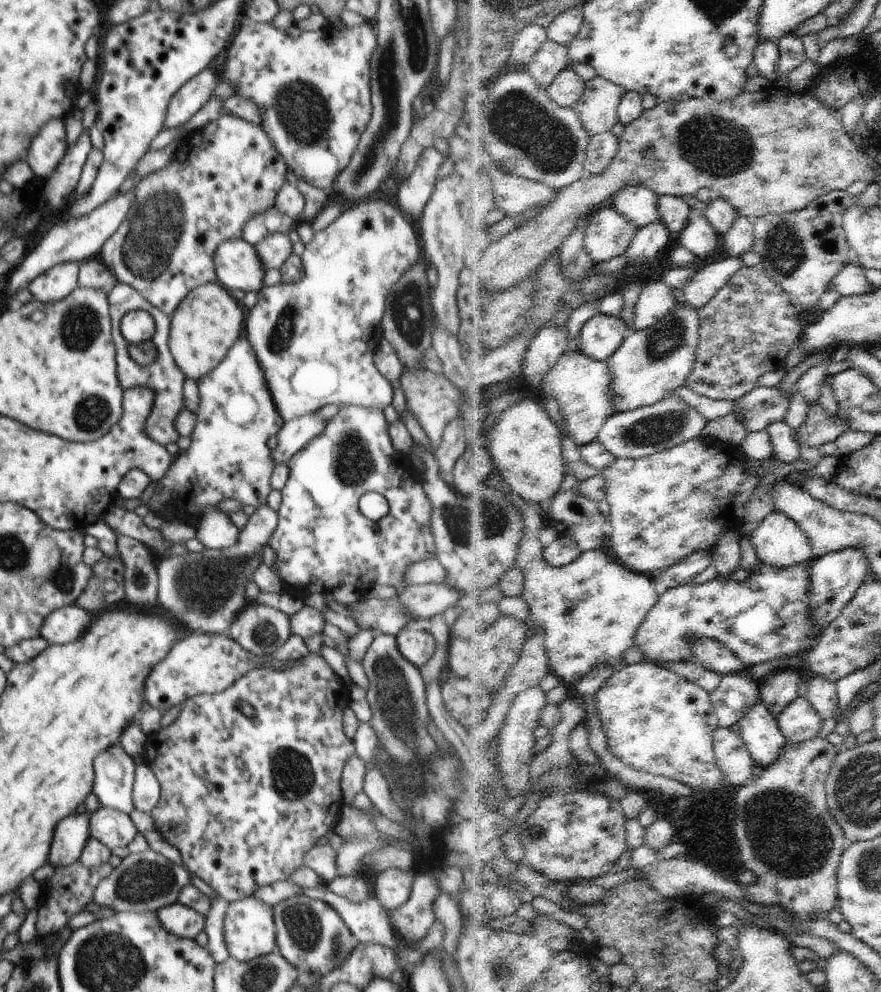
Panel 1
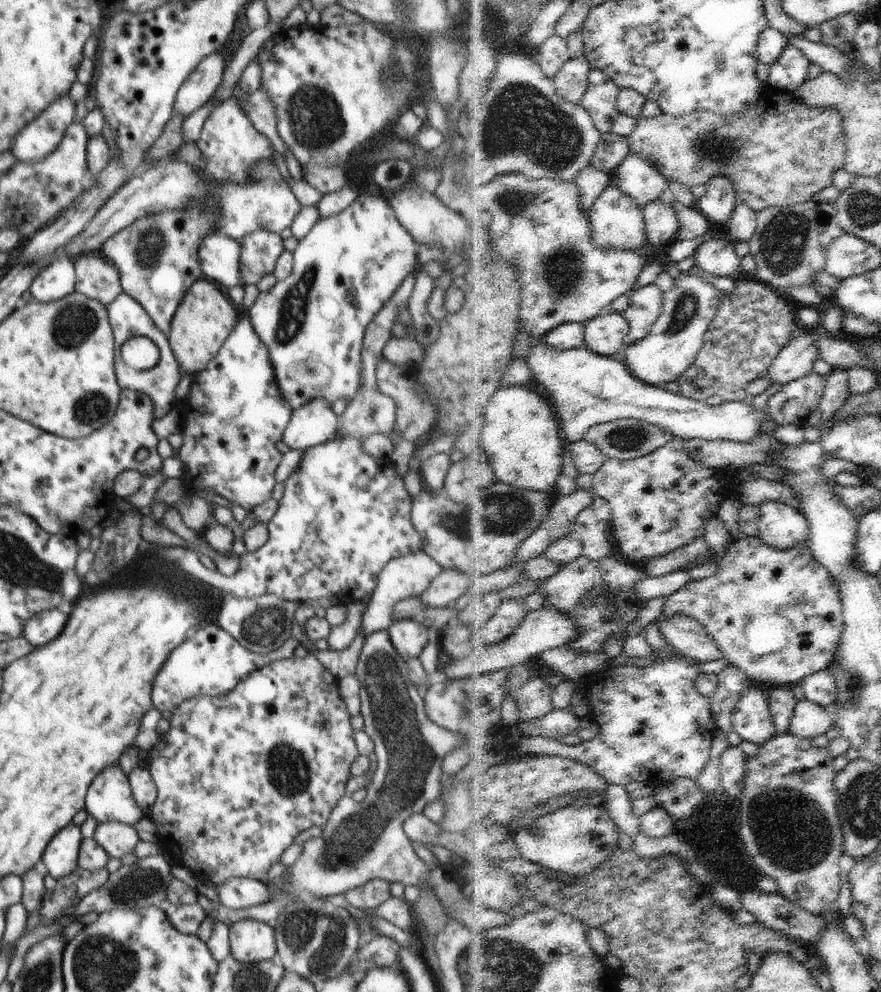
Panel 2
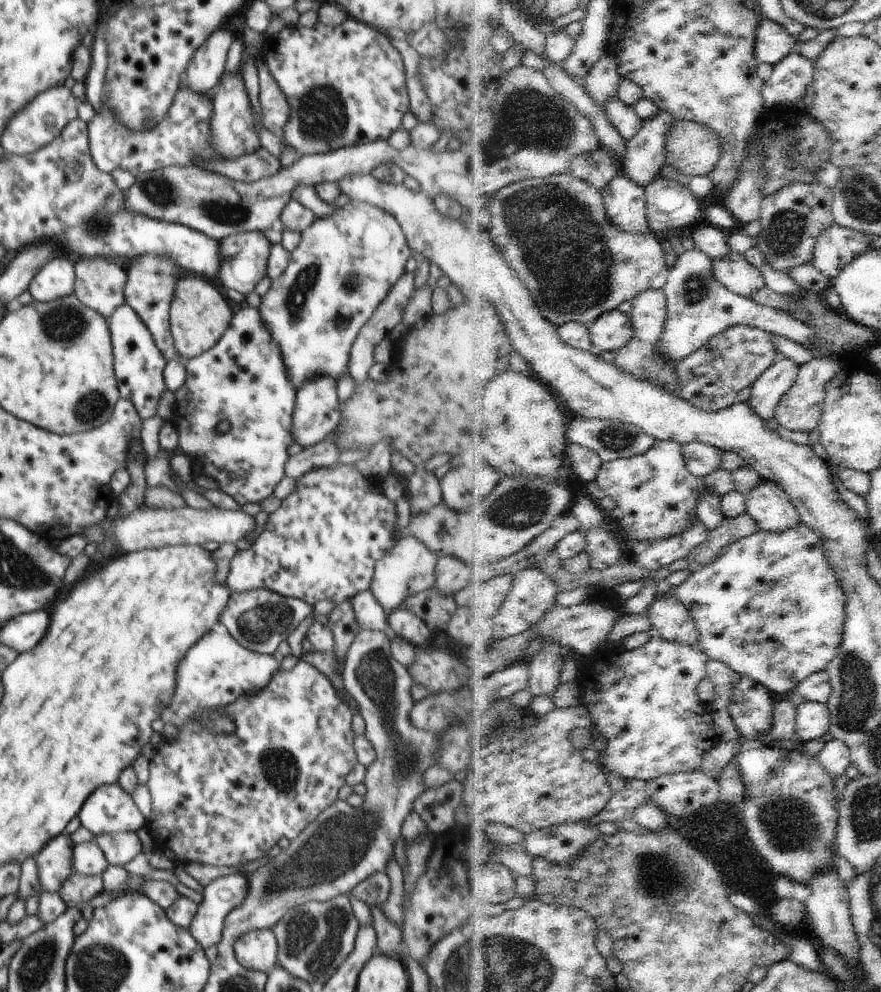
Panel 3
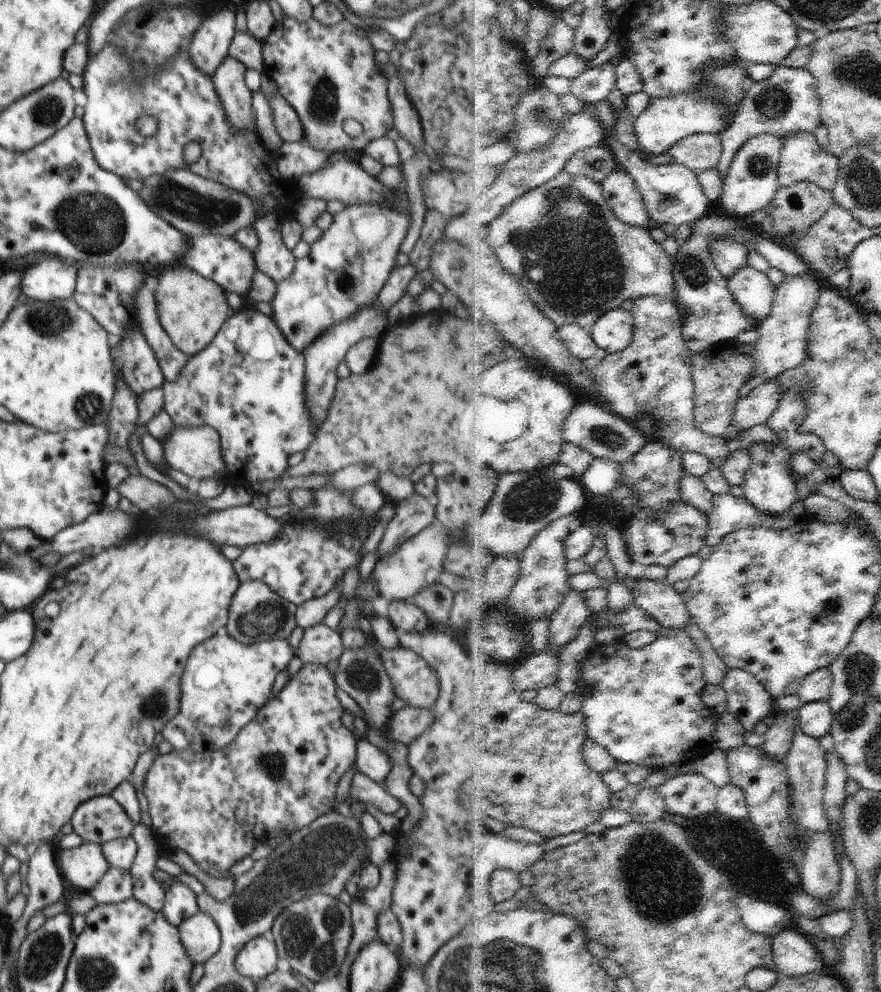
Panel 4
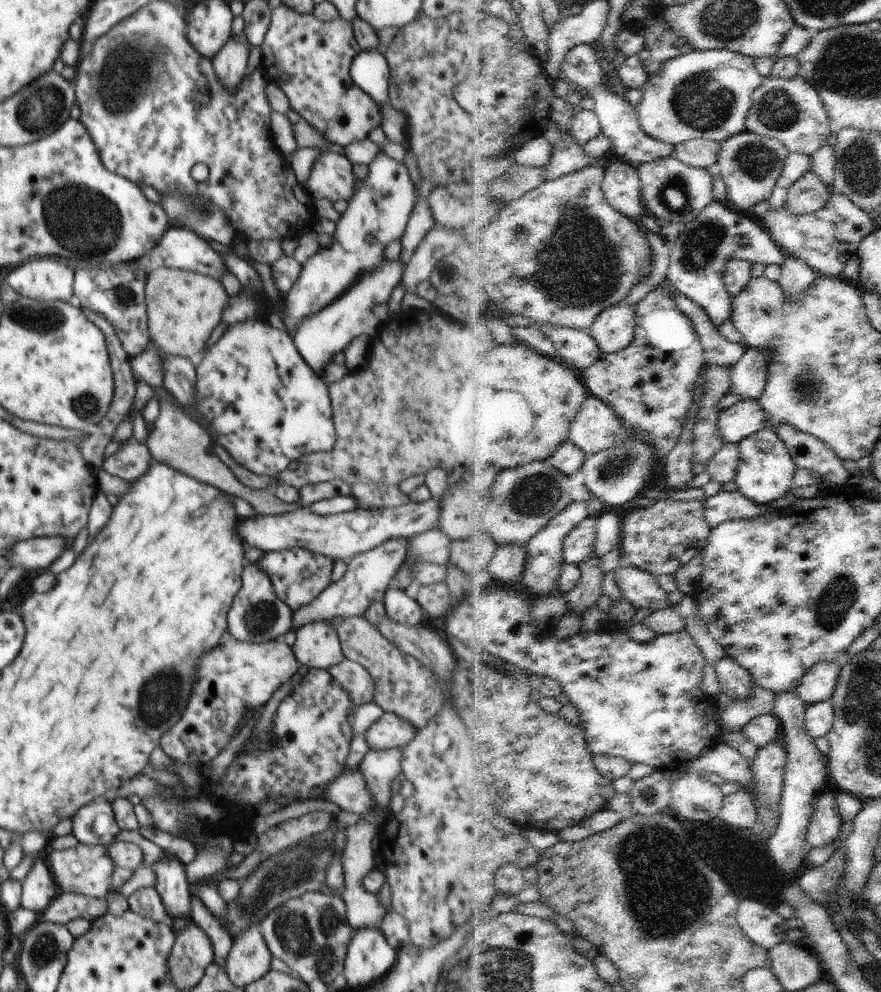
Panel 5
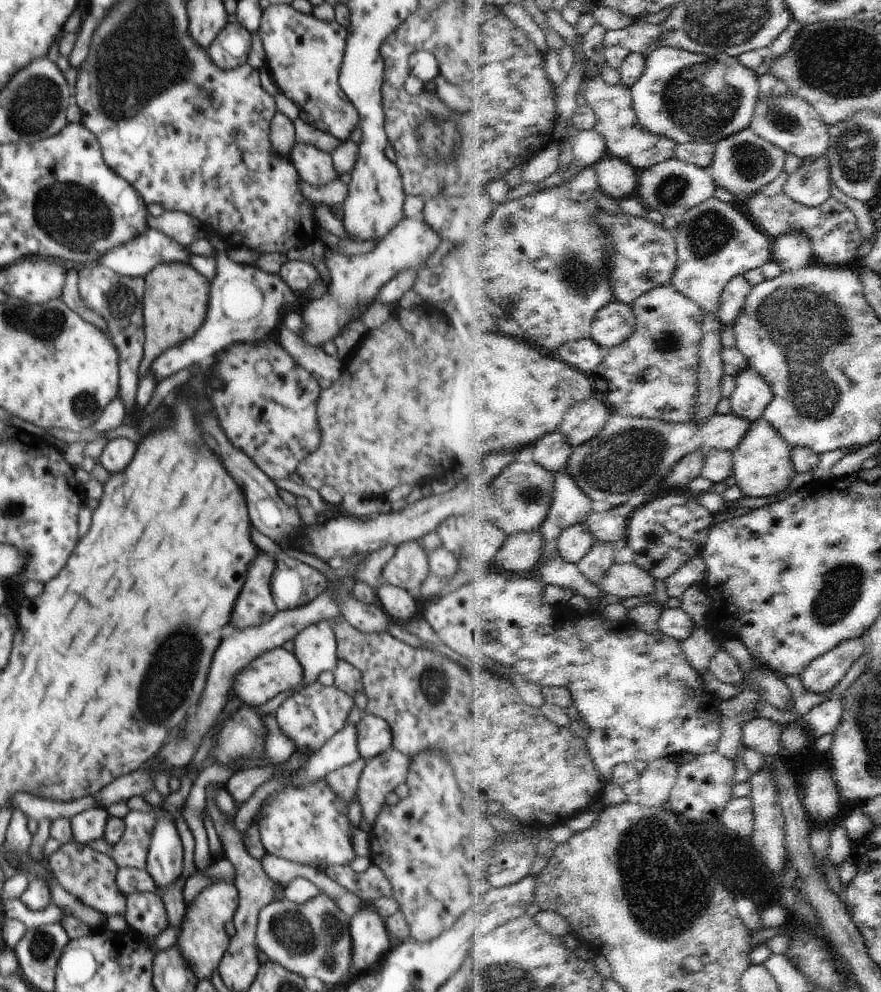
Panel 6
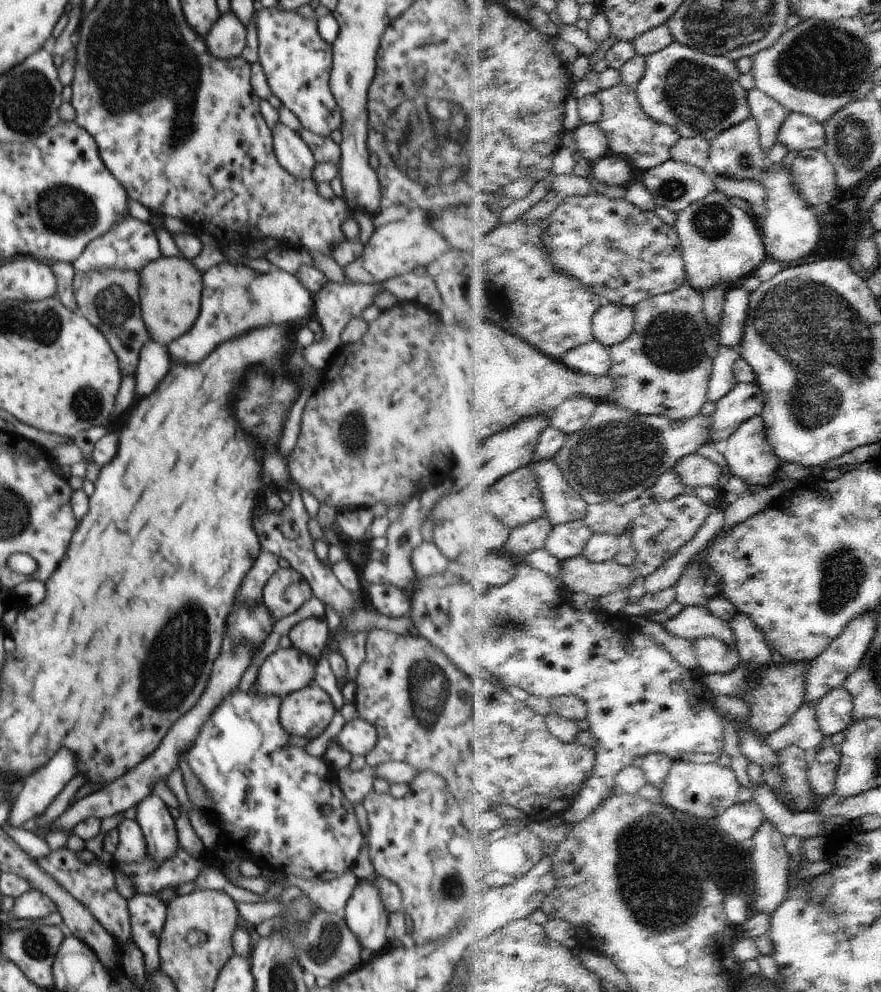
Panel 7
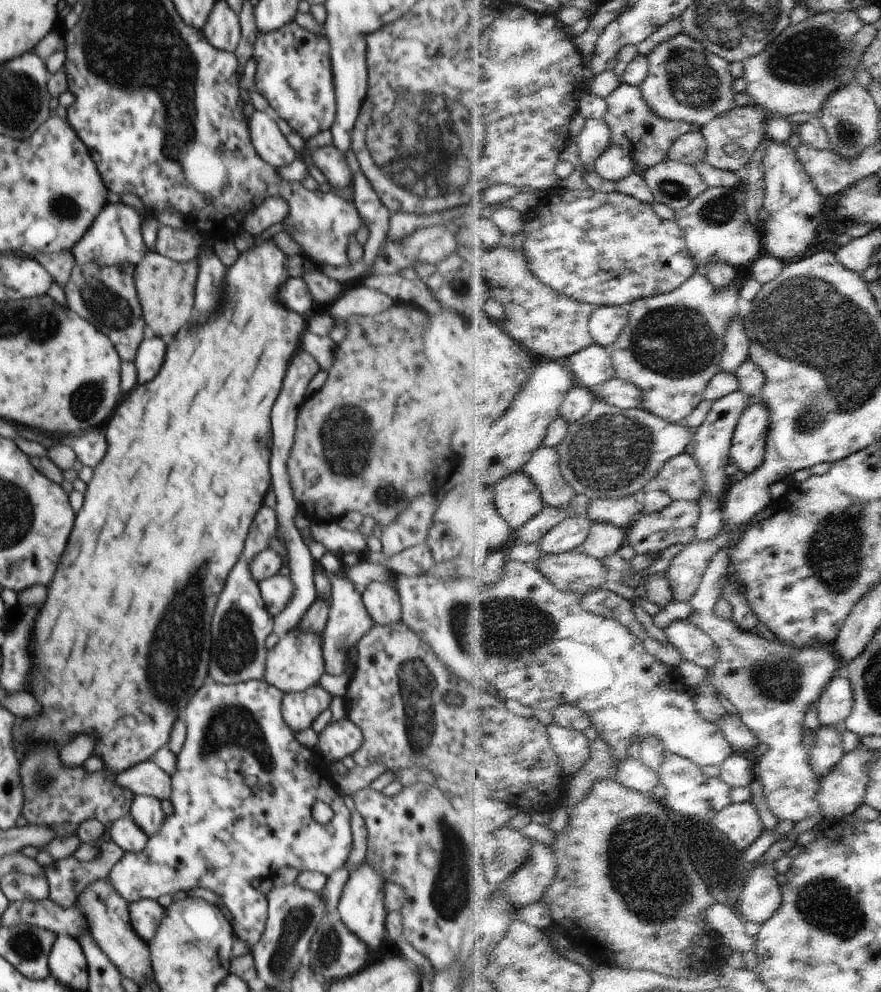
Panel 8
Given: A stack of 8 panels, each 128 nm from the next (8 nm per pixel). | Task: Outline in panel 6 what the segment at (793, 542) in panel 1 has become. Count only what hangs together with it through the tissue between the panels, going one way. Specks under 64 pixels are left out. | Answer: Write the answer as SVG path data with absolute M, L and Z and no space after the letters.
M766 419L756 421L750 428L744 442L734 449L736 458L736 484L742 487L745 496L754 498L776 496L786 492L796 480L798 472L792 460L793 446L782 436L781 432Z

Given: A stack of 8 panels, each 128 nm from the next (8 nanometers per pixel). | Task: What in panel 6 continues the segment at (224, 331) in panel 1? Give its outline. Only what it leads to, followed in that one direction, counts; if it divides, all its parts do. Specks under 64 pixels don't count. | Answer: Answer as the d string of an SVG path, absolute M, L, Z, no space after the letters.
M169 262L158 264L146 274L143 294L143 318L145 326L144 356L138 366L138 382L150 372L151 364L168 348L182 344L196 336L206 316L210 282L189 263Z

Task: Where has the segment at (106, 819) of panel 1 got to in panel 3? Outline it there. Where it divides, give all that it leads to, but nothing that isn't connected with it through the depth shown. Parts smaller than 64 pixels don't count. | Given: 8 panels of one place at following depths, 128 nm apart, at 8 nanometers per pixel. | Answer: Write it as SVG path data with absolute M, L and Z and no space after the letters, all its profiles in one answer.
M112 832L94 838L110 865L123 867L140 854L142 842L136 832Z

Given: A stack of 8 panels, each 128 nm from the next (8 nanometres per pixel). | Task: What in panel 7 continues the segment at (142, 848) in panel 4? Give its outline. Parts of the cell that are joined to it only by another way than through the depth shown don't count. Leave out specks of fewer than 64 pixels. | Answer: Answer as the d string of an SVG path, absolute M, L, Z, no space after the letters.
M136 893L132 898L127 900L127 907L130 915L132 939L136 942L142 954L144 954L145 970L156 972L160 966L158 945L160 934L162 934L164 923L166 922L167 903L154 894Z

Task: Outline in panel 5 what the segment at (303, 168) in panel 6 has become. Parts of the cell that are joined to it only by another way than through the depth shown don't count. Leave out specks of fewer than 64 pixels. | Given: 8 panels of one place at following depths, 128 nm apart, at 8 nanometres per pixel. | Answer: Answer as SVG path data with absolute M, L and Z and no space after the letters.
M323 152L315 160L304 187L313 201L326 198L333 203L338 200L349 202L359 187L352 168L354 165L346 156Z

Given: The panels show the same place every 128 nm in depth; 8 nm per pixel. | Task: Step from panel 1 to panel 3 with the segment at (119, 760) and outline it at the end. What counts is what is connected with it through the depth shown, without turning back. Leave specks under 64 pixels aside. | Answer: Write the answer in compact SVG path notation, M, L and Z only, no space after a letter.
M119 782L96 788L85 799L77 814L80 824L94 834L136 832L146 827L147 819L134 804L132 795L120 788Z

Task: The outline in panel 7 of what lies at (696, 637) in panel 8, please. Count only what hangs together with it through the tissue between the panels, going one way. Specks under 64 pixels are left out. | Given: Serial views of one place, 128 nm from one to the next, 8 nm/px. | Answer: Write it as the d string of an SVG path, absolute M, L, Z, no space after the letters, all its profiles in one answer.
M716 637L693 638L699 666L708 675L732 674L742 666L737 648Z

